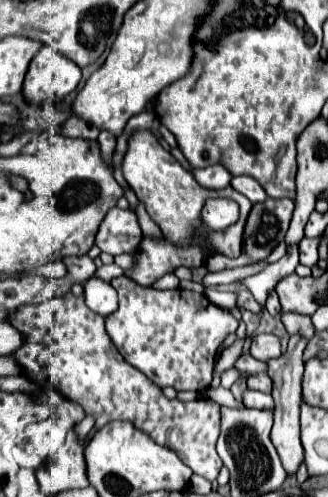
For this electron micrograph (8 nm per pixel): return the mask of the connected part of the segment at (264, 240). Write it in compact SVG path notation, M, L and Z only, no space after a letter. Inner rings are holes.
M267 197L267 201L253 205L253 209L249 213L249 219L247 219L247 225L245 225L245 235L243 235L243 253L245 255L239 255L237 259L213 257L211 255L207 259L207 263L205 263L207 269L209 271L235 269L235 267L243 267L243 265L251 265L251 263L257 263L257 261L267 259L271 255L271 251L285 239L289 221L293 217L293 211L295 211L295 201L291 201L291 199L271 199L271 197Z

